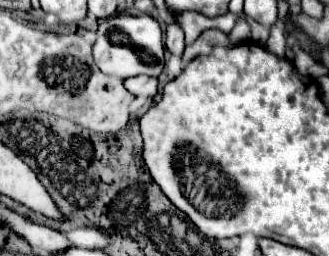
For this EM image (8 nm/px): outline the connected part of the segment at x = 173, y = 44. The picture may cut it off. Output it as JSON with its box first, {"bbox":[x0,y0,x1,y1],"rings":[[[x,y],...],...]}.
{"bbox":[165,21,185,55],"rings":[[[169,21],[167,23],[167,31],[165,31],[165,45],[167,49],[173,53],[173,55],[181,55],[183,49],[185,49],[185,37],[183,37],[183,31],[177,23]]]}

